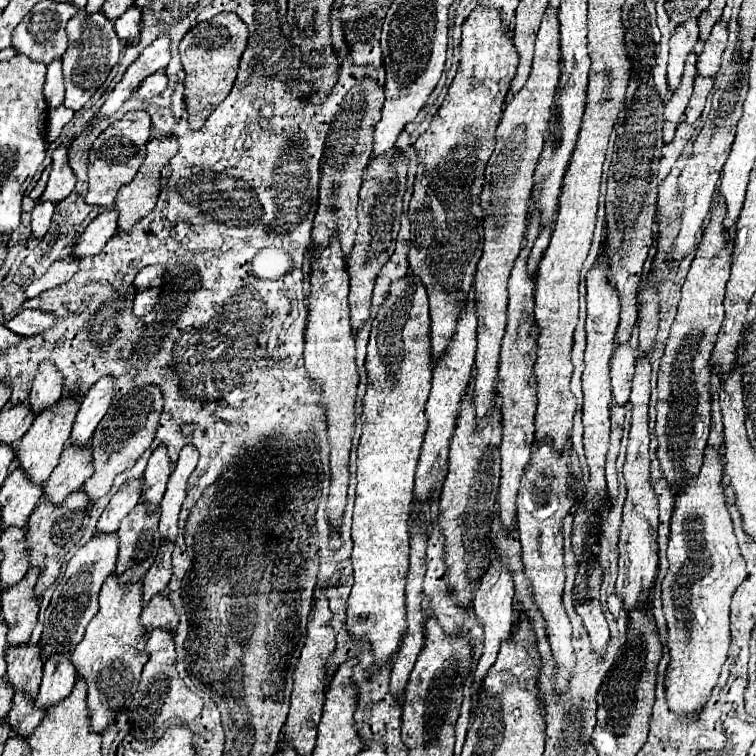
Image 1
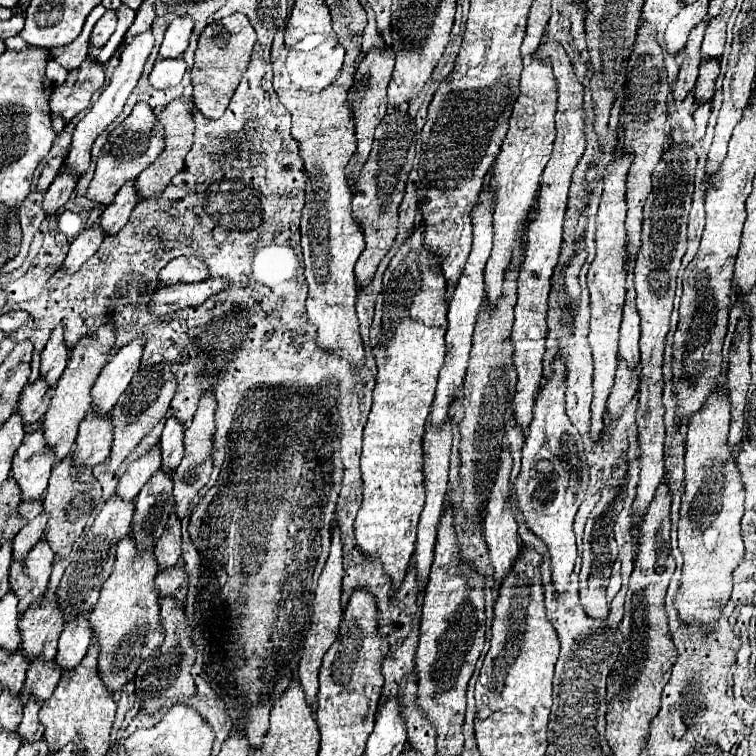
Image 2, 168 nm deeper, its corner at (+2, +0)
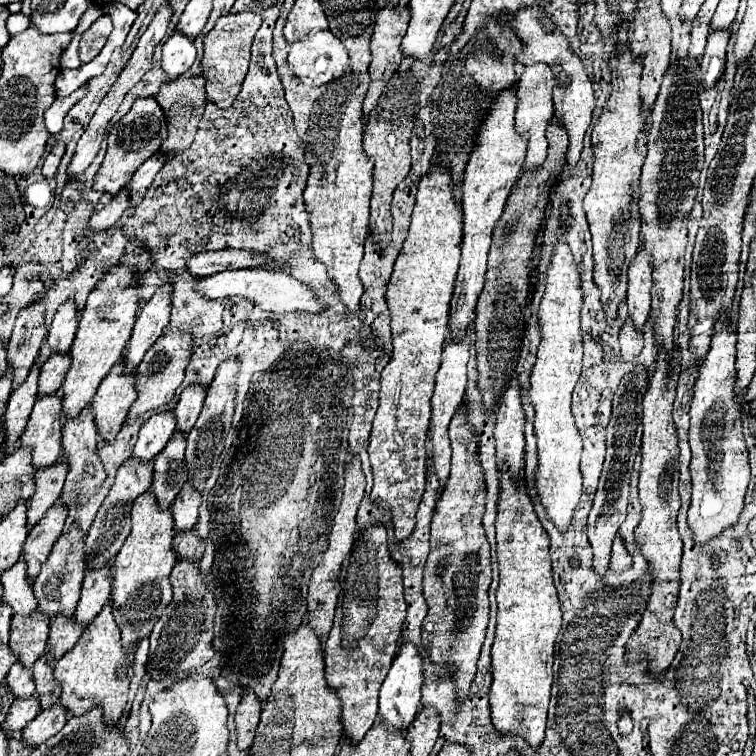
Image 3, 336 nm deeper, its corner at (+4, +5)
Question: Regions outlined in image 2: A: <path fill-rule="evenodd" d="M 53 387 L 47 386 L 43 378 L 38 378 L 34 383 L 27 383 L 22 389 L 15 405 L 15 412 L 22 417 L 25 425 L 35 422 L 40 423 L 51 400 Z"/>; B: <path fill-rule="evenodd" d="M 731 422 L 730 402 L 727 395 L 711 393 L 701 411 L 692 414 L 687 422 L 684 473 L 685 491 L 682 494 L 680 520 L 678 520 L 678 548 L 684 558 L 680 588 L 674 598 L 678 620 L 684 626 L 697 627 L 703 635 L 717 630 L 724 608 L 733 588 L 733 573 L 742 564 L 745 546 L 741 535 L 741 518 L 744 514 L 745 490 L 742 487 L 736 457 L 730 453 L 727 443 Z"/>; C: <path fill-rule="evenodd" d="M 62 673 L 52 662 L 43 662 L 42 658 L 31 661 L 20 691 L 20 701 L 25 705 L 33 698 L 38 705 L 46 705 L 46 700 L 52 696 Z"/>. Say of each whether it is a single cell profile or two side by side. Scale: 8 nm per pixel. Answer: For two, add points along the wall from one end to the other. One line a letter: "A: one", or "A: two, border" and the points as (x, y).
A: one
B: one
C: one

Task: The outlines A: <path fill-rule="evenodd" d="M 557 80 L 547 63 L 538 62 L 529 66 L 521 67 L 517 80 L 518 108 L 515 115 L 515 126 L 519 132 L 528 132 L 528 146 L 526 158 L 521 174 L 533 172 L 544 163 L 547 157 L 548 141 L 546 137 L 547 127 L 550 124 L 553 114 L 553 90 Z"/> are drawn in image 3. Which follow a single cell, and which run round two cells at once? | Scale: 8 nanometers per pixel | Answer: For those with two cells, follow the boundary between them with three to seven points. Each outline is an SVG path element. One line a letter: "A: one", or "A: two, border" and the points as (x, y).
A: one

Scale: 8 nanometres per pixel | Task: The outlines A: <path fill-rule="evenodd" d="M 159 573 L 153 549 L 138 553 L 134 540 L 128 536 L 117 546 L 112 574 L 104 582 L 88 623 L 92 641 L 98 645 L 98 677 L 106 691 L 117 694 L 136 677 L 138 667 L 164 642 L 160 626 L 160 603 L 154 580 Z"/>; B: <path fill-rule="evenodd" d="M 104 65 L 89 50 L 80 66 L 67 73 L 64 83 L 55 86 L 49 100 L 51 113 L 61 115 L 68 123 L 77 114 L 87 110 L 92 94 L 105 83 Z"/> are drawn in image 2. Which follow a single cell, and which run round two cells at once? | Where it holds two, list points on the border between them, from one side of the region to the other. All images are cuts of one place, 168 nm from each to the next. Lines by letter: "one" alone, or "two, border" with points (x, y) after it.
A: one
B: one

